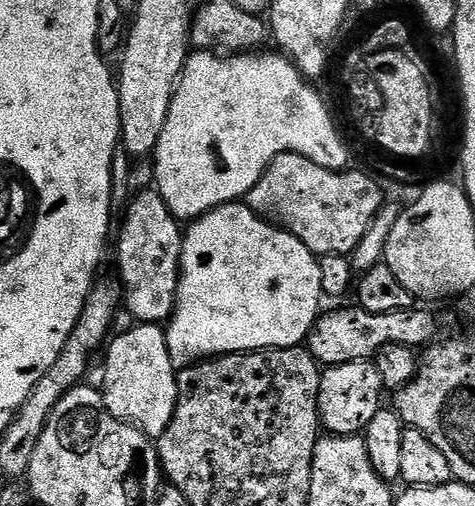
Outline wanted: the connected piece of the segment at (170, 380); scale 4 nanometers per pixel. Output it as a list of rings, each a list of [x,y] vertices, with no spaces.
[[[161,324],[132,325],[108,341],[104,349],[105,388],[103,395],[107,410],[117,420],[137,428],[144,436],[156,438],[167,430],[177,405],[177,374],[167,350],[165,328]]]

